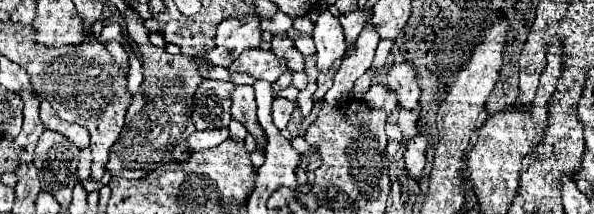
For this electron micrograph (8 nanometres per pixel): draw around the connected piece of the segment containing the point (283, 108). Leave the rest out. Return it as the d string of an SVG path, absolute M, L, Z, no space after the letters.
M281 96L273 98L273 112L271 112L271 116L273 116L273 122L275 122L275 126L279 130L283 130L287 126L287 122L289 122L291 112L295 110L295 106L297 106L295 102L289 102L289 100L281 98Z

